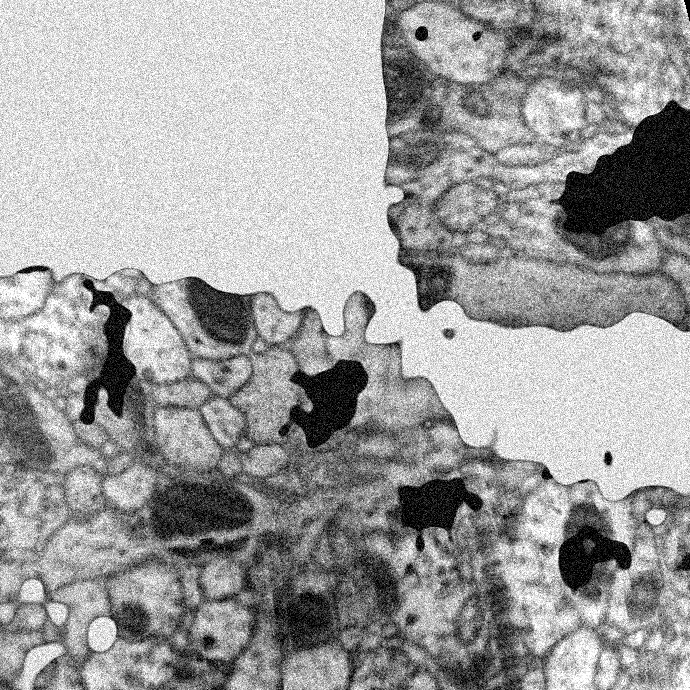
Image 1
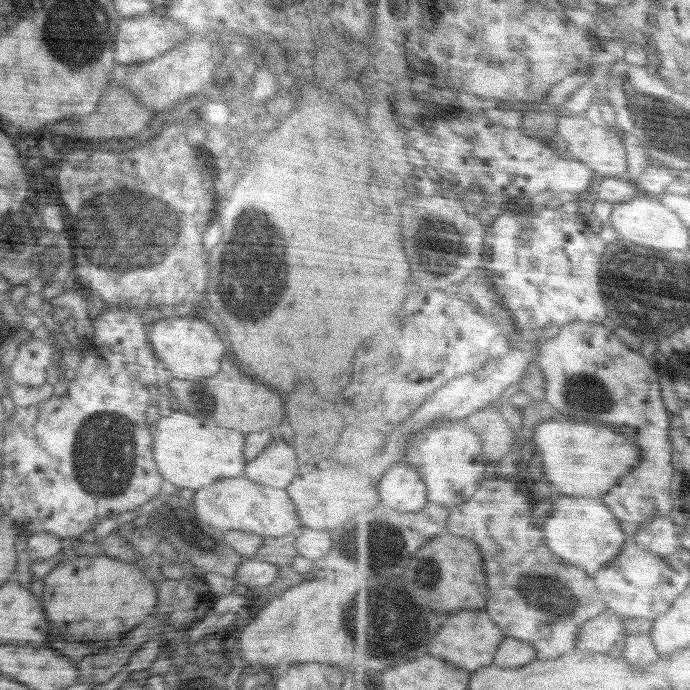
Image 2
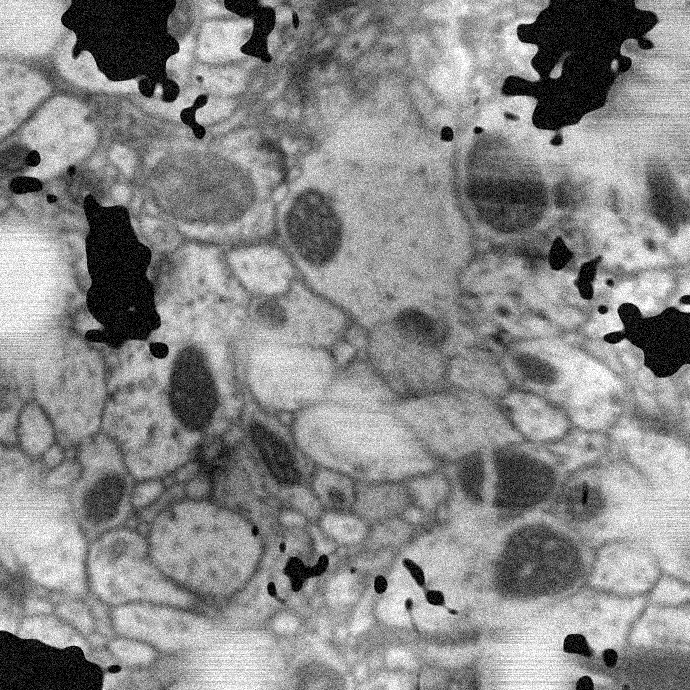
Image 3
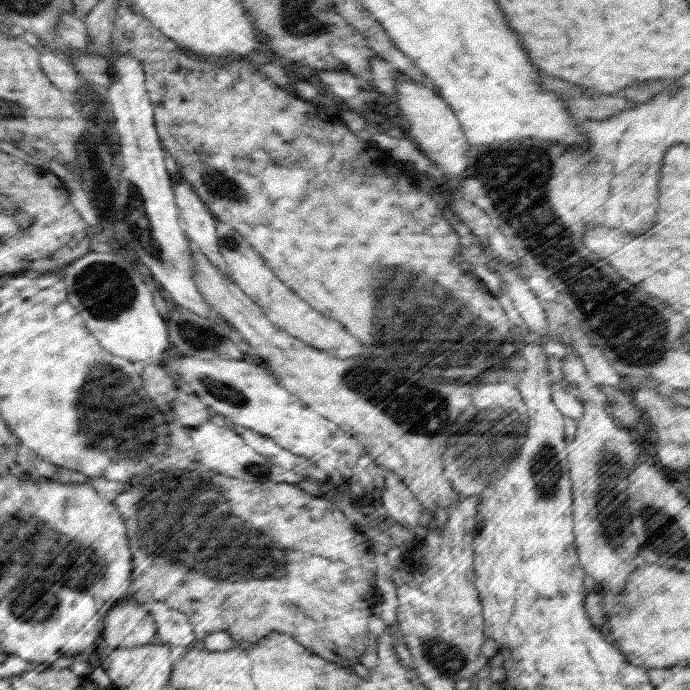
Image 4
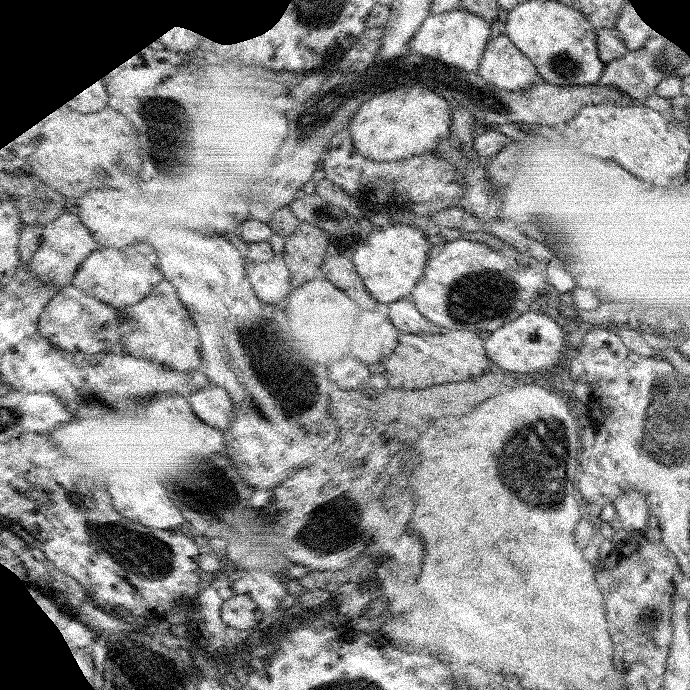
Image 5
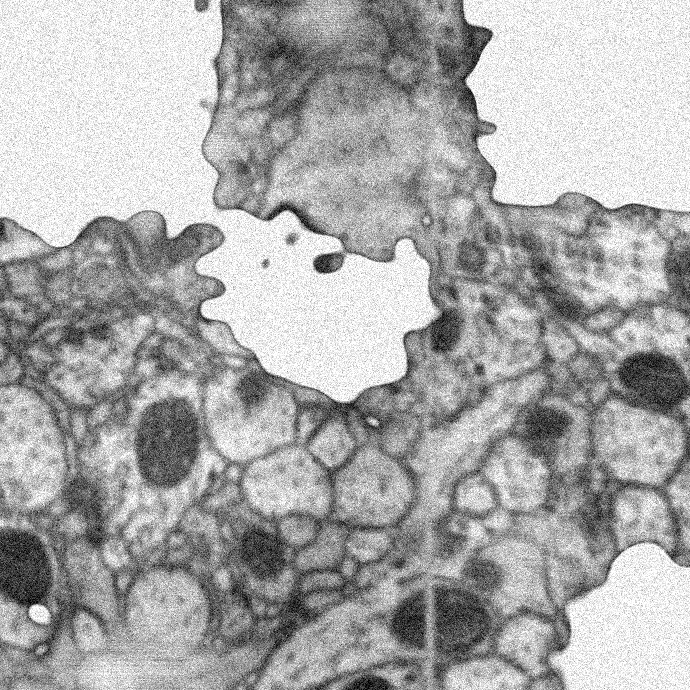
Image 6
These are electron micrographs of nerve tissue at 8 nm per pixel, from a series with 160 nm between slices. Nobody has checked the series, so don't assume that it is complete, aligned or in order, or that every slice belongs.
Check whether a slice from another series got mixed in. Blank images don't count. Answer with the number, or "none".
4

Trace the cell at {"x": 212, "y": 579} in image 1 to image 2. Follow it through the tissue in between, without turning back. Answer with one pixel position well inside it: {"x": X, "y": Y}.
{"x": 403, "y": 488}

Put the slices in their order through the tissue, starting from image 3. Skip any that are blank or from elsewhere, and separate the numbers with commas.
3, 2, 6, 5, 1

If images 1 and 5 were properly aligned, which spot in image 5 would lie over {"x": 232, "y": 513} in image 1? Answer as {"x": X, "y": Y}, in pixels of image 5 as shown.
{"x": 288, "y": 393}

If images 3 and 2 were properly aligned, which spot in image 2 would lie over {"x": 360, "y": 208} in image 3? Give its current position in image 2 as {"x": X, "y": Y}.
{"x": 310, "y": 247}

